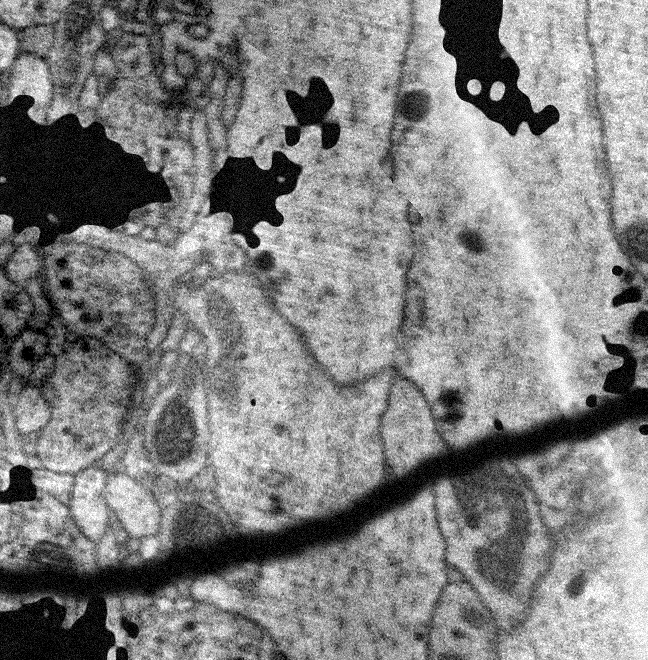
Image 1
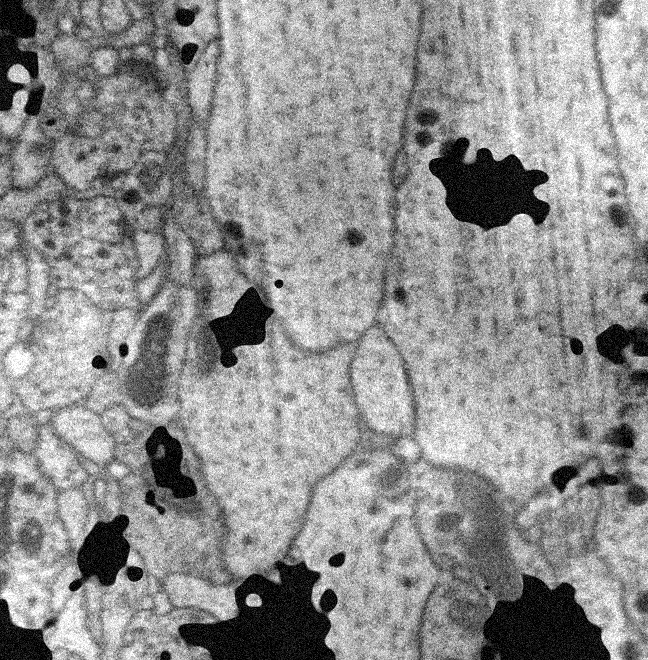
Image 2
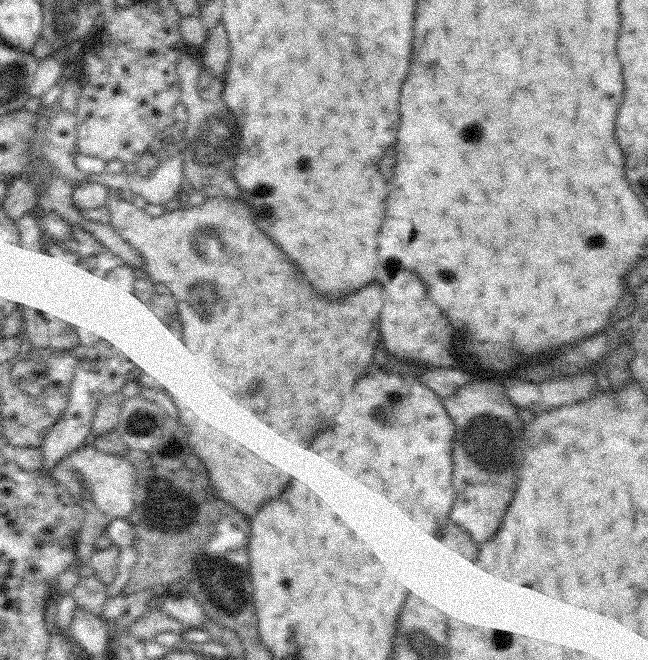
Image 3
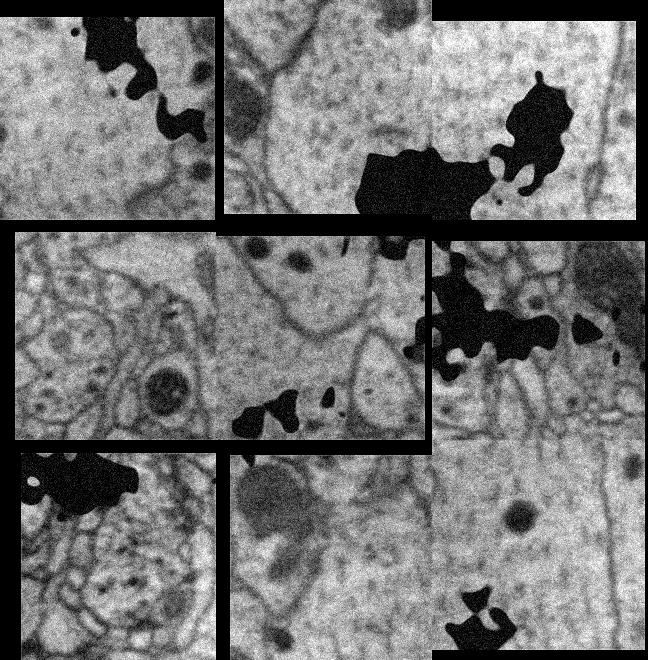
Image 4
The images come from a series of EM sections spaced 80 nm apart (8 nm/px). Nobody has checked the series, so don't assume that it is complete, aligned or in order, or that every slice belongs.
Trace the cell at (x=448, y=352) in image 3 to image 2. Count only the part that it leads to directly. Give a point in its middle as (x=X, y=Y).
(x=384, y=399)

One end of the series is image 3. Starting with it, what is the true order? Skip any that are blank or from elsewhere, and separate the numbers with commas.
3, 4, 1, 2

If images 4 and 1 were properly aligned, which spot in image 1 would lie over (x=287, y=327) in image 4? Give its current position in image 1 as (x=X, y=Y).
(x=317, y=361)

